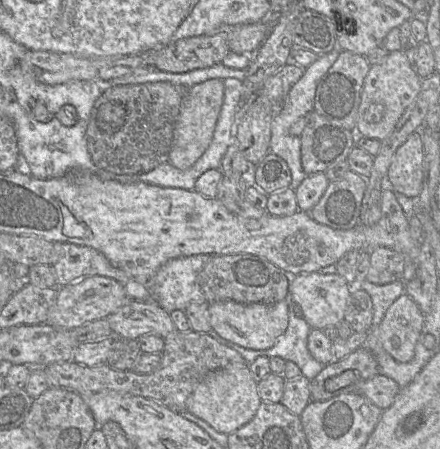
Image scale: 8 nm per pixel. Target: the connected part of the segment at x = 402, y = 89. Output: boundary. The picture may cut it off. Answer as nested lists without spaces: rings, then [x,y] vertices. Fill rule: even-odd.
[[[401,50],[389,52],[384,62],[370,66],[361,91],[356,125],[357,136],[384,140],[416,99],[421,89],[421,82],[422,79]]]

